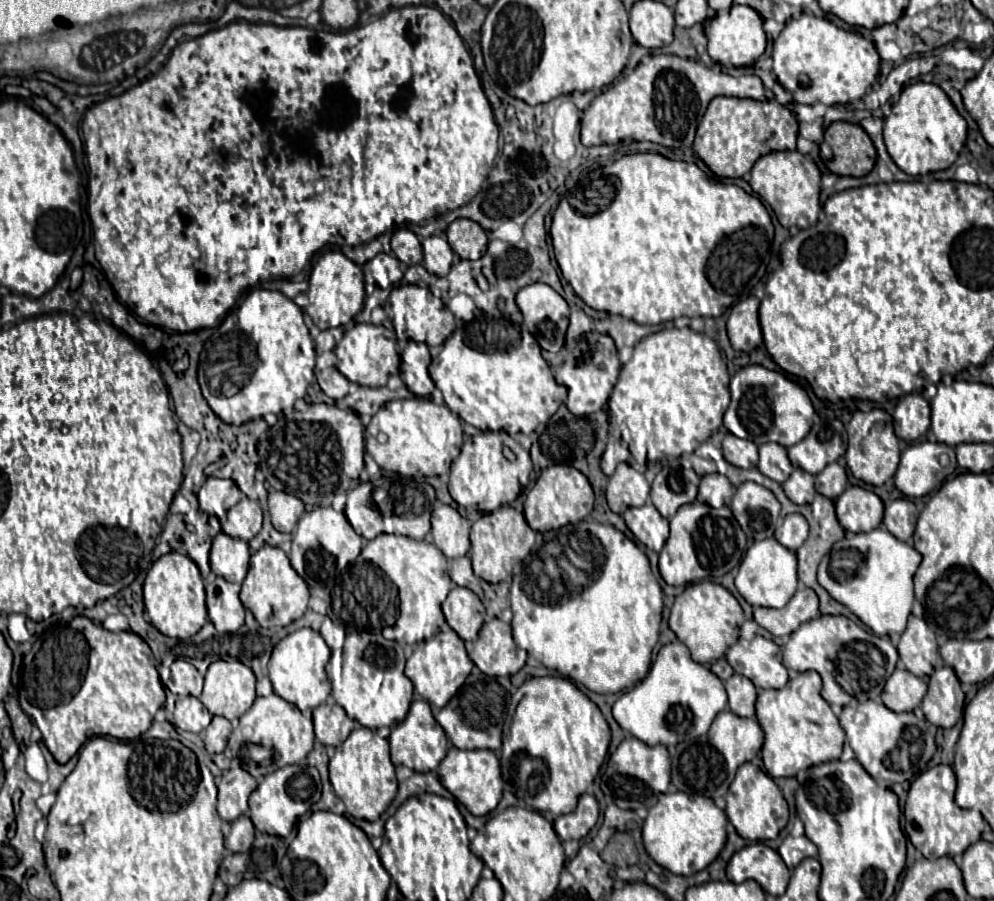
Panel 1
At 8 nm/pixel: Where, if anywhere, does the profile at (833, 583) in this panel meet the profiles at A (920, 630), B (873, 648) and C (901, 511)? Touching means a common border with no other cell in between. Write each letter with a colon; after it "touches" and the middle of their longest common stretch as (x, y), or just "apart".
A: touches (906, 622)
B: touches (879, 636)
C: touches (897, 538)

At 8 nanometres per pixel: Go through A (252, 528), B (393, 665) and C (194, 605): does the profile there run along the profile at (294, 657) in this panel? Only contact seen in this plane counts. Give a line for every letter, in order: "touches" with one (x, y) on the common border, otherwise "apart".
A: apart
B: touches (328, 677)
C: apart

